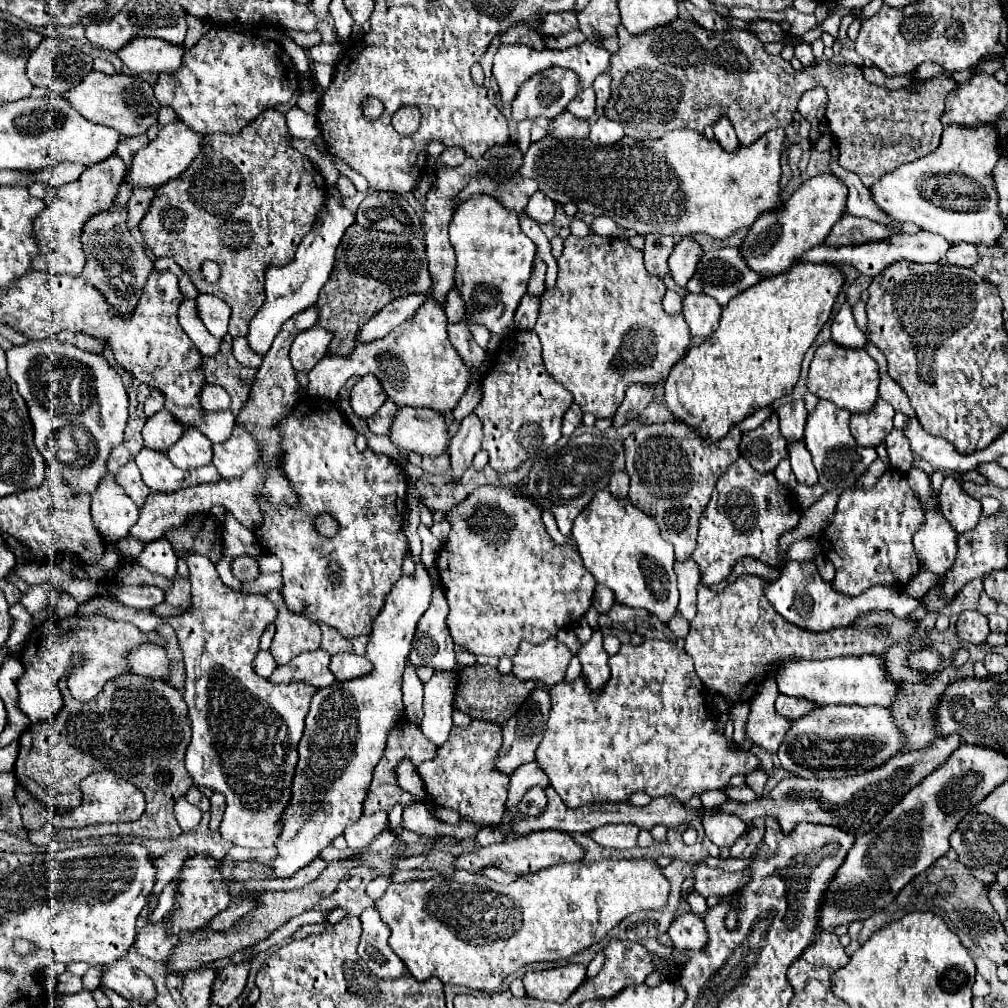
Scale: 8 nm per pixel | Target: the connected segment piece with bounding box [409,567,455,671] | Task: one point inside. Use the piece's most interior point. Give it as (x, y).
(432, 646)

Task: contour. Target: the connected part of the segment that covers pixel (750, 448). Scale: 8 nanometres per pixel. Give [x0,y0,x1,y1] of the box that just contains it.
[739,413,787,473]

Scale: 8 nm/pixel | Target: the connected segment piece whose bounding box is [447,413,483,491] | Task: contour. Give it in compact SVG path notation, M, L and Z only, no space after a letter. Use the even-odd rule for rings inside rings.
M467 415L461 421L461 427L457 431L457 435L451 439L449 445L449 455L451 455L451 471L453 479L447 483L447 487L451 491L455 491L455 487L461 481L463 471L471 465L473 455L481 449L481 439L483 439L483 431L481 431L481 421L477 419L477 415Z

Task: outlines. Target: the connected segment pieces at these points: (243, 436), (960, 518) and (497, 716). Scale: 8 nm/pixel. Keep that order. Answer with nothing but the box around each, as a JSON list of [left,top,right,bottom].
[[213,427,259,479],[939,477,981,533],[453,665,537,725]]

